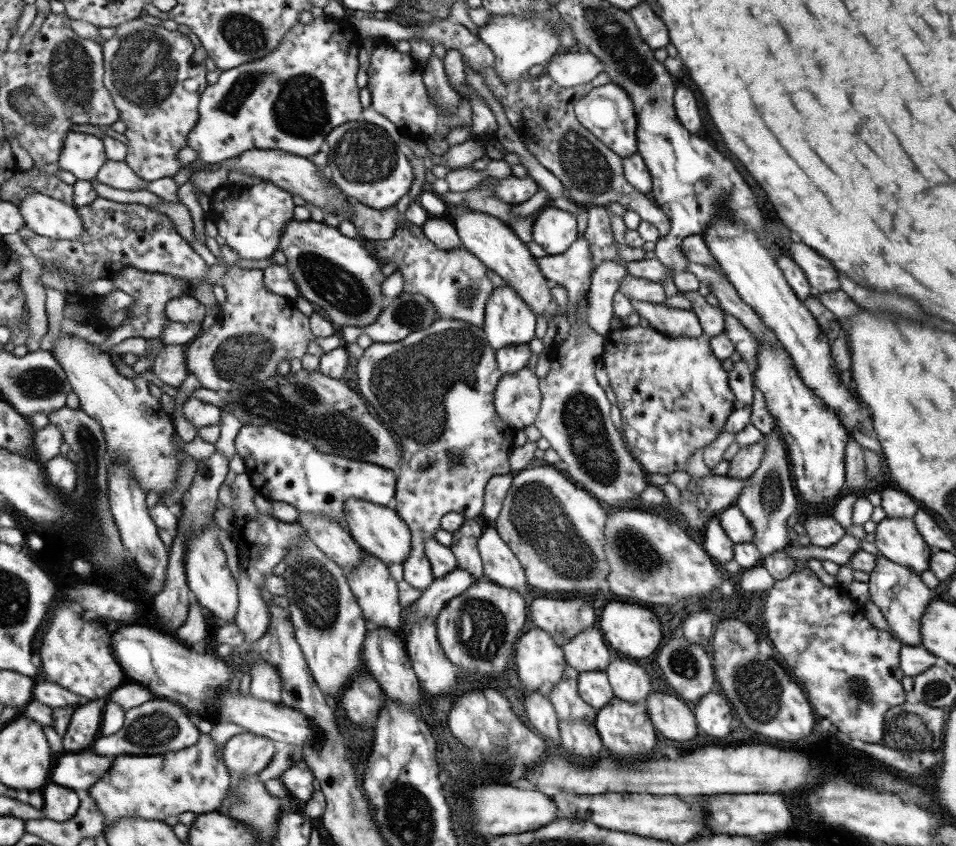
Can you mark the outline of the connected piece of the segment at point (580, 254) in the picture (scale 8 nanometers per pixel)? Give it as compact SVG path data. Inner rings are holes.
M579 234L565 252L534 258L544 278L566 291L568 305L565 314L574 319L580 319L574 316L574 310L590 286L590 276L594 269L590 257L589 245L583 234Z

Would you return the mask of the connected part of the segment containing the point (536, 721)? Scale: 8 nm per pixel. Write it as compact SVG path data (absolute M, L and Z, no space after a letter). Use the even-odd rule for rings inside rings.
M537 691L523 694L523 707L531 726L537 730L537 734L545 736L551 742L560 742L558 735L559 722L556 718L554 708Z

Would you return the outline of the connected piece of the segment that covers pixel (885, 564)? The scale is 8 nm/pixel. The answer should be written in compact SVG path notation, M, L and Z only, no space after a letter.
M879 552L874 555L874 565L868 575L869 599L884 616L891 630L891 636L903 645L919 645L920 620L927 603L935 597L933 591L923 584L917 573L912 573L908 568L887 560Z

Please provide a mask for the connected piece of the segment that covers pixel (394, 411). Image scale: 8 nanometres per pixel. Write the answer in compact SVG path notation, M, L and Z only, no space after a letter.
M435 319L429 326L410 332L403 340L372 342L355 364L357 390L375 410L381 422L397 436L400 450L392 509L410 532L410 551L402 562L402 579L408 588L425 590L434 576L424 553L424 540L439 529L439 519L447 512L458 512L473 519L482 512L485 483L493 475L511 472L510 454L515 446L515 429L496 412L493 391L502 375L496 367L494 351L489 348L481 327L453 319Z

